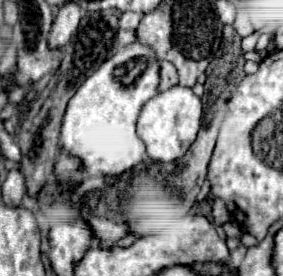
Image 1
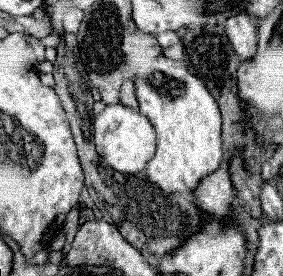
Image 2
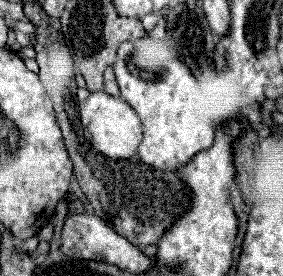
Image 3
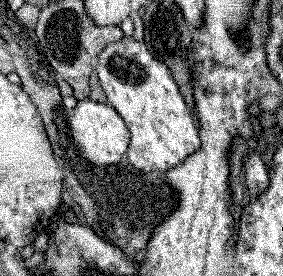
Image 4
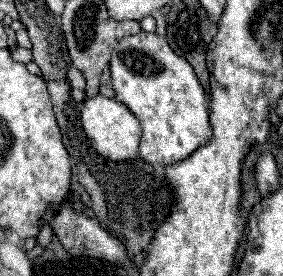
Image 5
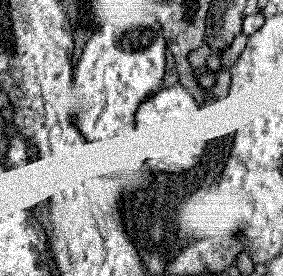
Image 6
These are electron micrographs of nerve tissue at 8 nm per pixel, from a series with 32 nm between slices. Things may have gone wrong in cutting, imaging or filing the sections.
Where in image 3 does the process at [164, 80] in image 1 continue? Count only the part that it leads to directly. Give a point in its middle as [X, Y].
[110, 80]

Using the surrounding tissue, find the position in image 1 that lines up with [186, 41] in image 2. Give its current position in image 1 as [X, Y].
[114, 24]

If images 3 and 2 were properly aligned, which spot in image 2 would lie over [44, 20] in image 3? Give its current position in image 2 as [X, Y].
[61, 34]

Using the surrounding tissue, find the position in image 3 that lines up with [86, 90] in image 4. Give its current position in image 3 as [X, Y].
[98, 83]

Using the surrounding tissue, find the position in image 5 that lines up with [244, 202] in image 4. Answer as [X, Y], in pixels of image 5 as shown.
[253, 203]

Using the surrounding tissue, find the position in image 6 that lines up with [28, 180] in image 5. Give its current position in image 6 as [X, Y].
[261, 207]

